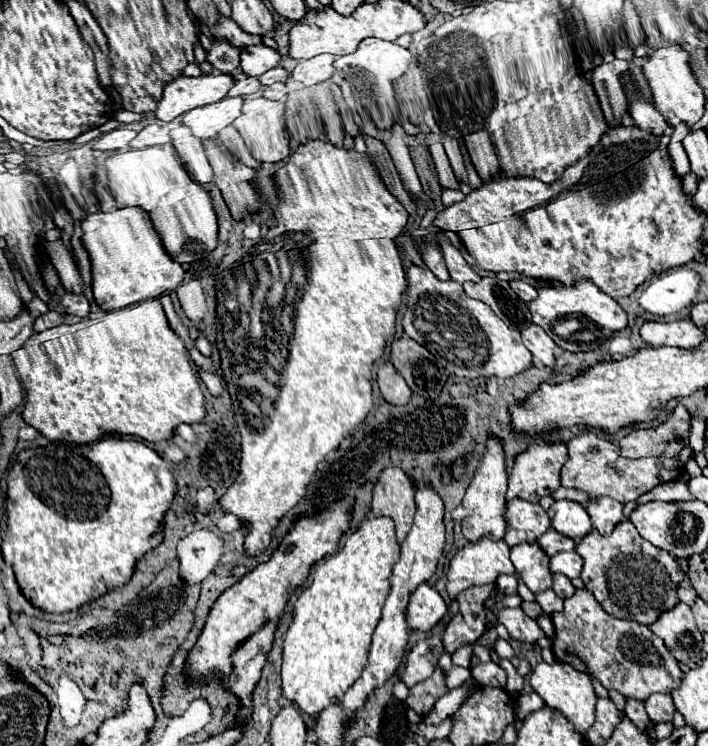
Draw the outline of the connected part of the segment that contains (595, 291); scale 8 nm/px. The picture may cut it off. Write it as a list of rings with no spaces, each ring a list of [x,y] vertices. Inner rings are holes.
[[[577,279],[573,285],[541,287],[537,299],[529,303],[533,323],[543,327],[545,333],[567,351],[593,351],[601,347],[613,333],[627,327],[627,313],[623,307],[603,293],[591,279]]]

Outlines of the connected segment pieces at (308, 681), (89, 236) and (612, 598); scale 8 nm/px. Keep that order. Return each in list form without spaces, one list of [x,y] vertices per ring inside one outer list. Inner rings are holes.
[[[367,515],[357,531],[347,537],[345,545],[331,557],[317,563],[313,571],[313,583],[297,597],[293,623],[287,629],[283,641],[283,695],[295,703],[303,713],[321,713],[331,705],[331,697],[341,697],[361,677],[367,665],[367,653],[371,647],[371,635],[379,623],[383,603],[391,591],[391,571],[399,561],[401,545],[395,535],[395,523],[391,517]]]
[[[139,207],[91,213],[81,221],[81,229],[81,239],[93,267],[95,301],[105,311],[115,311],[137,301],[161,297],[163,293],[173,291],[185,279],[183,267],[167,255],[151,217]]]
[[[621,521],[607,537],[597,531],[587,533],[577,543],[575,551],[585,561],[581,571],[585,587],[595,595],[607,613],[623,619],[635,619],[641,625],[651,625],[663,611],[677,605],[677,587],[683,573],[675,557],[645,541],[631,521]],[[655,563],[661,565],[663,573],[655,573]]]

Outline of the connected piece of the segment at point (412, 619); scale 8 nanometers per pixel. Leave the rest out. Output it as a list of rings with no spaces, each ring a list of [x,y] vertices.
[[[419,585],[409,601],[407,607],[407,625],[409,629],[431,631],[447,613],[447,605],[443,597],[435,591],[435,587]]]

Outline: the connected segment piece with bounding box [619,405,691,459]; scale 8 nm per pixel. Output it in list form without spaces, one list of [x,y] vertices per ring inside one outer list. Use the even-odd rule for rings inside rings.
[[[677,405],[665,423],[653,429],[631,431],[623,439],[619,439],[621,453],[627,459],[639,459],[649,455],[673,457],[683,449],[683,443],[689,437],[689,421],[689,411],[683,405]]]

